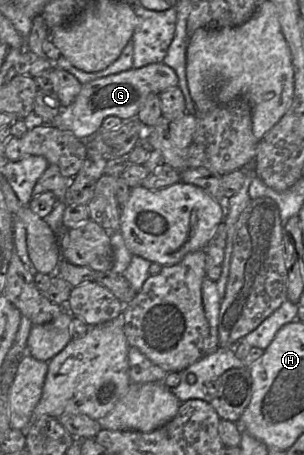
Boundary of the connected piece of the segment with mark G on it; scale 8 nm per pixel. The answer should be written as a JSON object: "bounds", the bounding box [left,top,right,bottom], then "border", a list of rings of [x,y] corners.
{"bounds":[43,62,178,139],"border":[[[163,62],[151,63],[140,68],[131,68],[130,70],[122,71],[117,74],[98,78],[83,84],[74,102],[64,107],[49,124],[43,125],[51,125],[61,130],[70,131],[79,139],[91,138],[90,136],[100,131],[102,122],[106,117],[117,116],[122,120],[137,117],[142,104],[149,94],[160,94],[170,87],[178,86],[178,83],[178,76],[174,69]]]}

